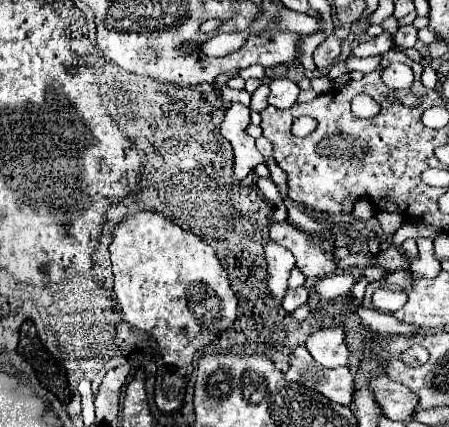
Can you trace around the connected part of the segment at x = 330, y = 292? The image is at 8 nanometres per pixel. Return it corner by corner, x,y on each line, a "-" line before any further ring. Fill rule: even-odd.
330,274
330,276
322,278
322,280
318,280
314,288
320,294
320,298
334,300
334,298
338,298
342,294
348,294
354,288
354,284
356,284
356,278
350,276
350,274
340,274
340,276

